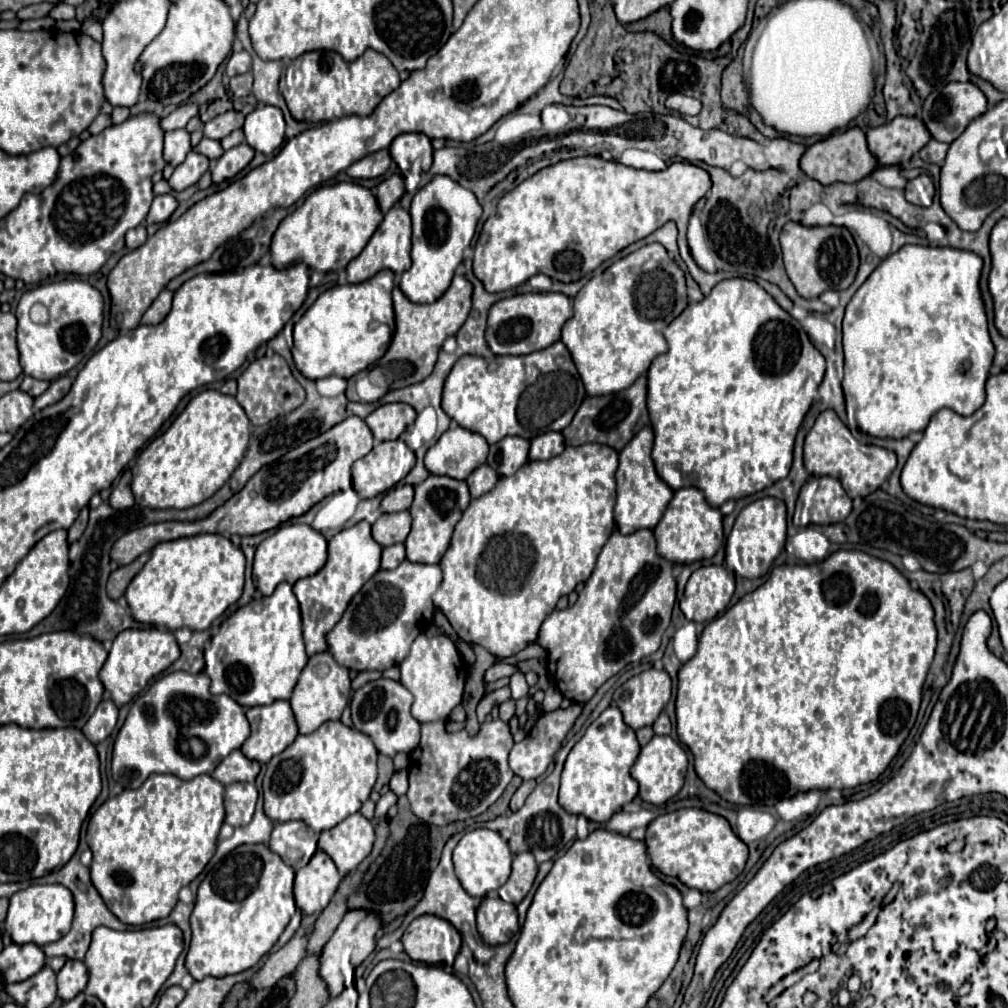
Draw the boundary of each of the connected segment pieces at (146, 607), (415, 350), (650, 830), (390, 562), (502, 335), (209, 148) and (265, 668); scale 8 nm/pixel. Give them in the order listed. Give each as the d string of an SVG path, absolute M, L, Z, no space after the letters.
M197 534L193 538L179 538L157 544L143 570L127 586L125 598L131 616L141 624L151 624L167 630L177 628L207 630L215 618L219 618L233 602L239 600L243 592L243 572L245 572L245 556L241 548L231 544L229 538L221 534Z
M455 276L449 290L433 304L413 304L405 298L405 294L395 286L393 290L393 308L395 308L395 334L391 340L389 350L381 360L377 360L377 366L383 370L389 388L399 390L411 384L423 382L435 366L437 354L445 342L447 336L455 336L457 330L463 326L463 322L469 316L471 310L471 292L473 286L467 282L465 276Z
M683 808L655 818L647 826L643 842L651 864L661 874L679 878L687 888L699 892L715 892L723 884L733 882L743 872L749 852L723 816L699 808Z
M403 544L387 546L387 548L383 548L383 554L381 554L381 568L383 570L393 570L403 560L405 560L405 546Z
M539 292L539 294L517 294L513 298L499 300L489 310L485 340L493 354L499 356L523 356L537 350L543 350L555 344L561 336L563 324L573 316L571 300L565 294L557 292Z
M203 138L203 140L199 142L199 146L195 148L195 152L203 154L203 156L211 158L211 162L215 162L215 160L223 154L223 148L221 148L219 140L209 140L209 138Z
M281 582L271 596L251 600L235 614L231 614L219 628L219 632L209 640L205 648L205 672L211 678L211 688L217 694L231 696L243 708L273 704L275 700L289 700L301 670L307 664L307 652L301 636L301 610L299 602L287 582Z

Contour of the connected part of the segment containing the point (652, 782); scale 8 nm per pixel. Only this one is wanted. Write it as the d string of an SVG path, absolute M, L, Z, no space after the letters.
M653 736L649 744L641 748L641 754L631 768L631 776L639 784L639 798L655 806L665 804L681 790L685 772L687 772L687 754L671 736Z

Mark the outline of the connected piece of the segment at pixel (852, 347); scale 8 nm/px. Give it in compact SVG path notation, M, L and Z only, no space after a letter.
M903 246L899 252L885 258L861 284L851 302L847 304L842 320L842 344L844 352L844 378L842 388L847 414L855 414L861 432L877 436L877 438L905 438L911 432L921 432L929 418L941 410L951 408L961 416L971 416L985 402L985 380L989 376L989 368L993 362L993 342L987 332L987 318L983 312L983 300L979 294L979 276L981 276L983 260L973 256L973 252L961 252L957 248L931 248L931 246Z

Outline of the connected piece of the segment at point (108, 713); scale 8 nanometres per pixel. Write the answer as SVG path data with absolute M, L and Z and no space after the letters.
M105 698L95 714L89 718L89 722L83 726L83 734L87 736L89 742L97 744L97 742L103 742L115 728L117 724L117 706L113 704L113 700Z

